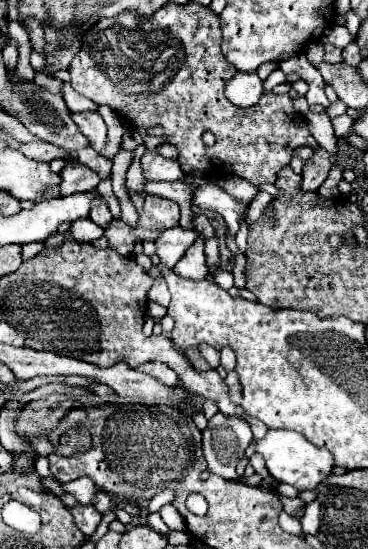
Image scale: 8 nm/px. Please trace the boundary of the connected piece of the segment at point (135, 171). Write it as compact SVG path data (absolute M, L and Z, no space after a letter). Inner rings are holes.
M142 144L134 151L134 159L130 165L130 168L128 169L126 173L126 187L128 190L140 193L144 192L144 185L146 182L146 179L144 178L142 174L142 168L141 168L141 157L144 155L145 152L145 145Z

